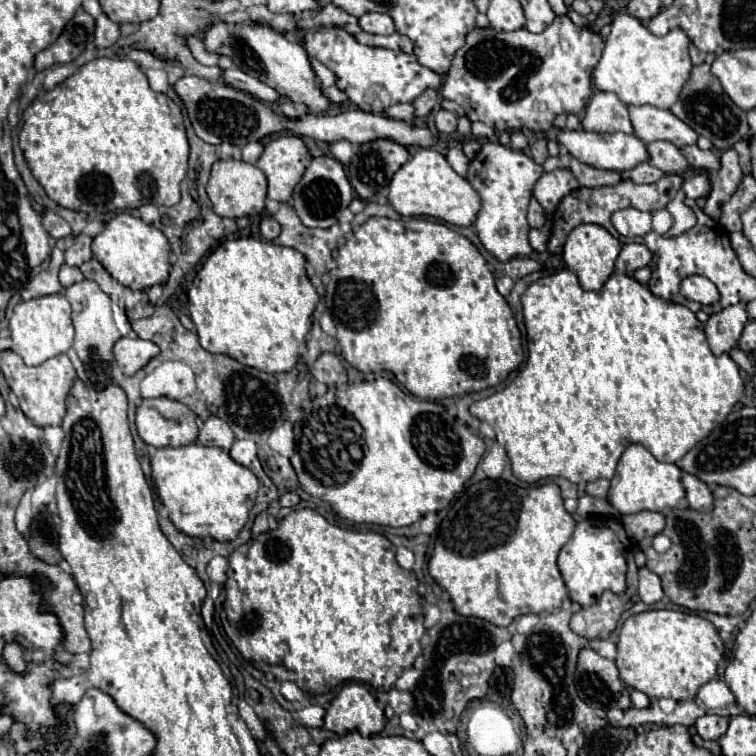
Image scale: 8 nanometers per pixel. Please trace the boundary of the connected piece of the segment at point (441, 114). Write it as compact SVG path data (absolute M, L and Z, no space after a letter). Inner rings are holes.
M439 110L435 114L435 124L437 124L437 130L443 132L443 134L451 134L455 132L455 126L457 126L457 116L453 112L447 112L447 110Z

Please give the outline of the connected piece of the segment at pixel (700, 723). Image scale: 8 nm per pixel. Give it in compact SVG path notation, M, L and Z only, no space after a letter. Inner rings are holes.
M705 714L695 722L695 728L703 740L717 740L719 736L725 734L727 726L729 726L729 718L717 714Z

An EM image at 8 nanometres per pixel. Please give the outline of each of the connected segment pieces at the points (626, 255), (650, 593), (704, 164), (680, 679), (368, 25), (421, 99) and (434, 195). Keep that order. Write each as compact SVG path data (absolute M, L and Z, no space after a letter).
M625 244L623 250L619 252L617 260L615 260L615 268L617 272L623 272L627 276L631 276L635 270L645 268L651 262L651 252L645 244Z
M641 568L639 570L639 598L645 604L655 604L663 598L663 588L661 588L661 580L655 572L651 572L649 568Z
M695 144L681 148L681 154L695 170L719 170L719 158L711 150L699 150Z
M675 609L650 610L629 616L621 626L621 636L617 642L617 658L615 664L619 668L621 680L635 688L645 692L649 698L673 698L673 700L685 700L695 698L697 690L707 684L711 678L715 678L717 664L723 658L723 642L715 630L715 626L701 618L695 612L683 612Z
M363 14L359 18L359 26L369 34L393 34L395 32L393 20L387 14Z
M425 90L421 96L417 96L415 100L413 100L413 108L415 108L415 116L417 118L423 118L423 116L427 116L431 110L433 110L433 106L437 104L437 90Z
M433 148L417 150L399 172L393 176L389 186L389 202L401 216L433 216L453 226L471 226L479 214L481 200L477 190L459 176Z

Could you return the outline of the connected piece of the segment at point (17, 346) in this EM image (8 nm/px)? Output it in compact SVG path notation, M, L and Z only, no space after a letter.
M49 294L33 300L19 302L9 320L13 352L23 358L27 366L39 366L51 356L63 354L73 346L73 322L71 322L71 304L65 294Z

